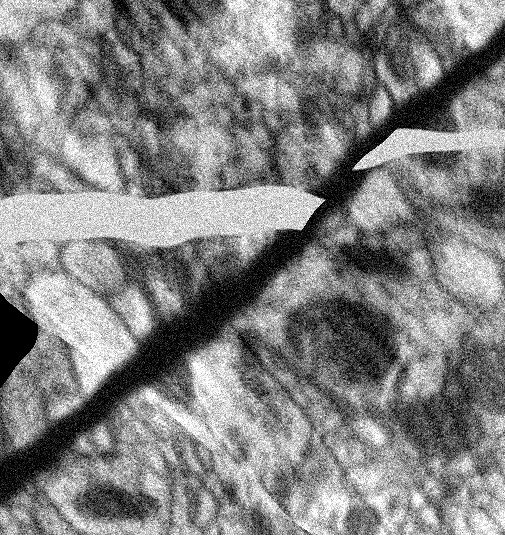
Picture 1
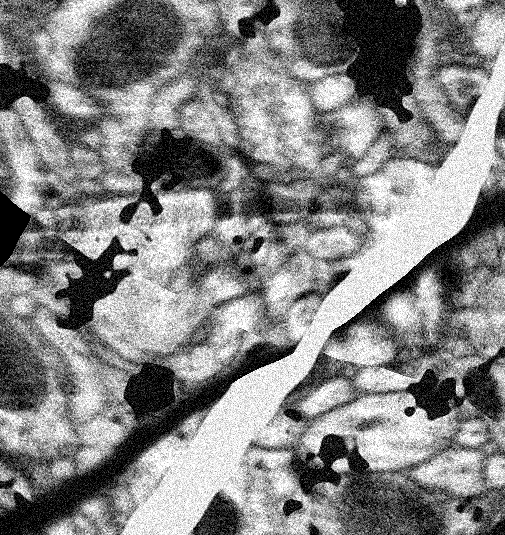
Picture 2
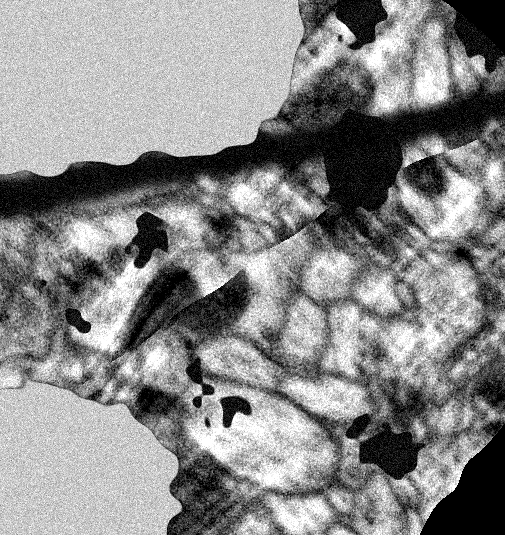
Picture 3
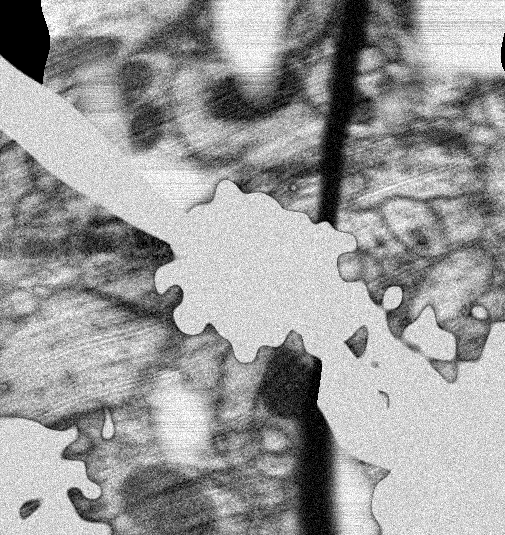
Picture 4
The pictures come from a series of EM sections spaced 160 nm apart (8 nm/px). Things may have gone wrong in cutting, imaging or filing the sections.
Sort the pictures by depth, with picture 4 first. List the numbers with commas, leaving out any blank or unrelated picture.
4, 3, 2, 1

